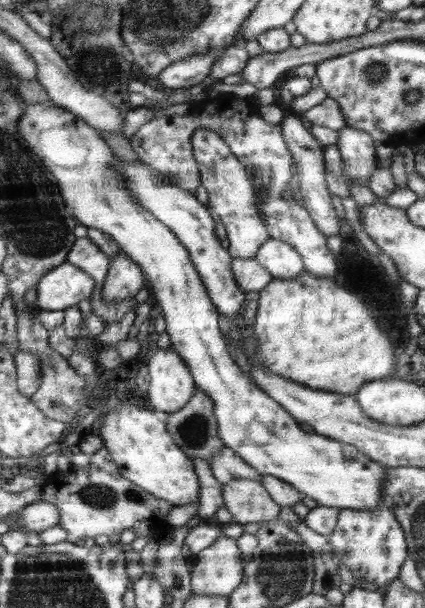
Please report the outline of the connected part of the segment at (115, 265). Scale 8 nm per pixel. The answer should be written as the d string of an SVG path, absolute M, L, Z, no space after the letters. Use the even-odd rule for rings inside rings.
M119 251L110 258L108 273L101 295L105 301L131 299L140 289L147 287L141 267L125 252Z

